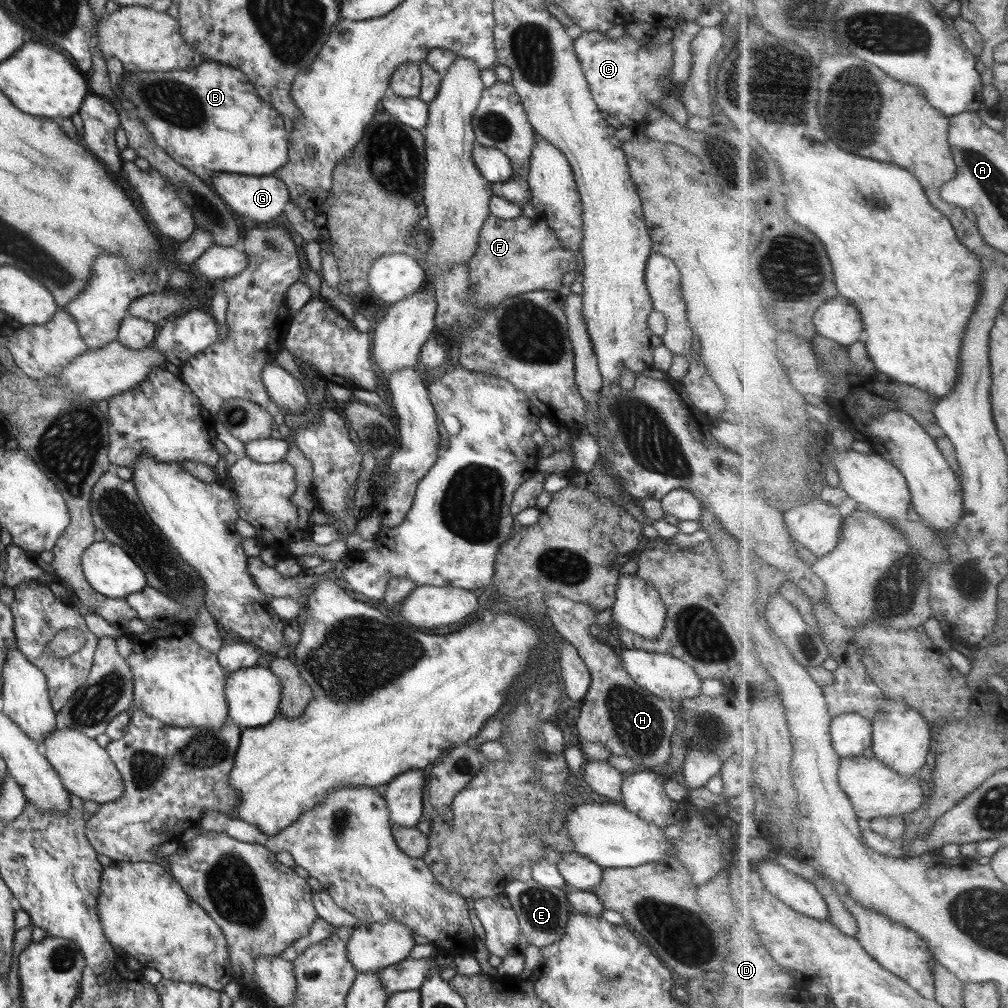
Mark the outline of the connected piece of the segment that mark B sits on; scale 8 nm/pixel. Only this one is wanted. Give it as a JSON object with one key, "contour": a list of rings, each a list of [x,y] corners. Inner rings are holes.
{"contour":[[[204,61],[193,69],[126,72],[114,85],[119,99],[135,106],[154,142],[207,184],[220,172],[272,175],[289,159],[288,132],[272,104],[258,96],[244,71]]]}

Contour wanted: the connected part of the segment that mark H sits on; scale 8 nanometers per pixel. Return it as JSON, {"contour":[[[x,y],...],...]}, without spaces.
{"contour":[[[546,593],[544,604],[548,610],[548,618],[559,635],[576,647],[580,658],[586,663],[591,674],[590,687],[586,697],[582,700],[582,711],[578,720],[578,734],[581,744],[586,742],[600,742],[611,755],[628,756],[636,763],[636,770],[648,770],[651,766],[662,763],[668,764],[671,754],[671,738],[676,729],[676,714],[671,710],[669,702],[653,696],[650,692],[641,688],[630,677],[620,661],[619,653],[606,644],[598,641],[592,633],[590,626],[596,622],[598,611],[586,603],[570,600],[558,593]]]}

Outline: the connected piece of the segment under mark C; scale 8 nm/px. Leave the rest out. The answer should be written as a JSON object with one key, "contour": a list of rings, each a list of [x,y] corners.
{"contour":[[[594,31],[583,32],[573,44],[604,120],[616,129],[646,122],[650,106],[659,106],[662,102],[662,76],[672,76],[672,43],[654,43],[654,37],[648,34],[640,39],[627,33],[616,39],[607,39],[605,33]]]}

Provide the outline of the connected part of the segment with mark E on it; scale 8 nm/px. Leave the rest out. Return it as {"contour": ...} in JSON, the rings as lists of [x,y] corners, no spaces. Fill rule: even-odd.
{"contour":[[[530,878],[527,881],[513,880],[504,887],[503,895],[516,911],[519,925],[528,945],[544,948],[558,942],[564,936],[566,920],[572,912],[567,892],[558,887],[544,886]]]}

